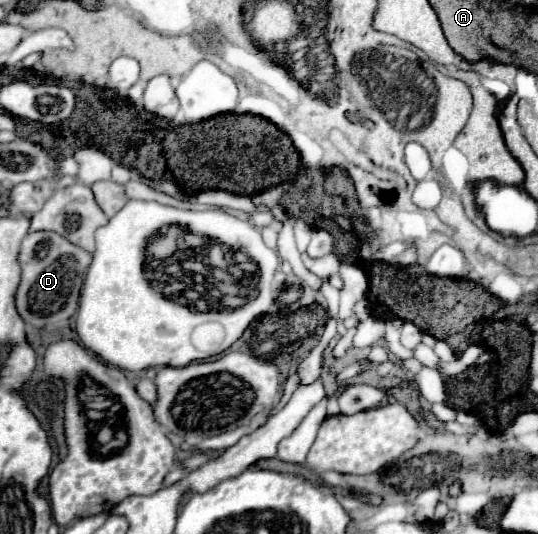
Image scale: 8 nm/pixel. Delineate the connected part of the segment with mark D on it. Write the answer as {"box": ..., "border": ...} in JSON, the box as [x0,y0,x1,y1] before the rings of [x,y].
{"box":[17,231,93,327],"border":[[[35,231],[29,233],[19,251],[19,263],[23,269],[21,285],[17,289],[17,311],[25,319],[25,323],[33,327],[45,327],[49,323],[57,323],[69,319],[77,311],[79,291],[85,279],[85,271],[93,255],[57,235],[53,231]]]}

